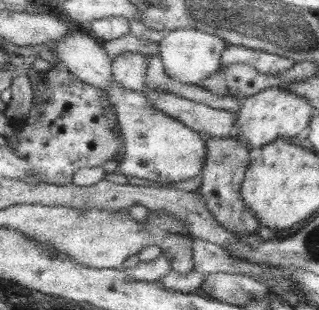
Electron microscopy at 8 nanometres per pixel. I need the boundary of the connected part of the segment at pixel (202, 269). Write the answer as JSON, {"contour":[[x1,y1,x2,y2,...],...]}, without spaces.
{"contour":[[193,238,192,263,194,263,194,271,204,276,216,273,260,276,258,264,248,263,238,257,230,257,224,247,204,239]]}

